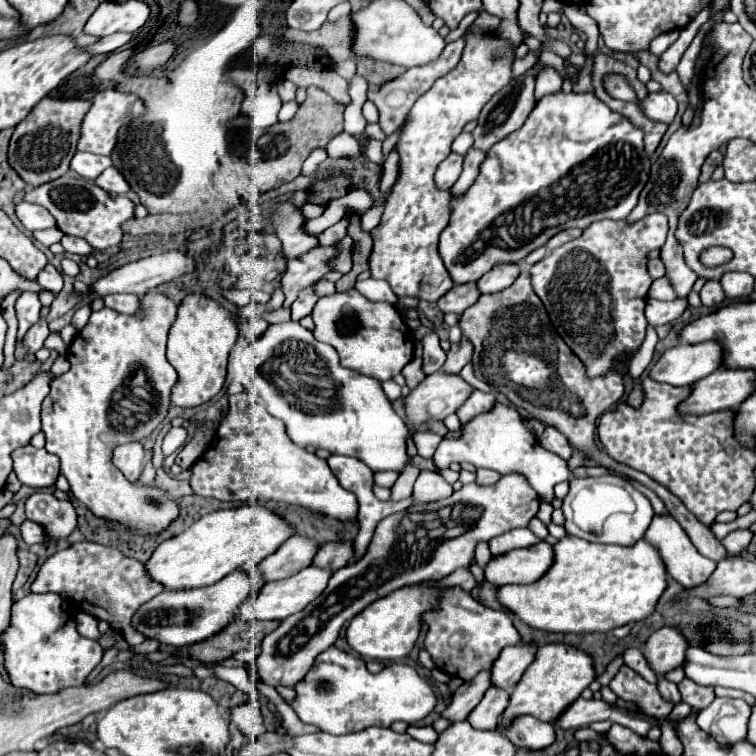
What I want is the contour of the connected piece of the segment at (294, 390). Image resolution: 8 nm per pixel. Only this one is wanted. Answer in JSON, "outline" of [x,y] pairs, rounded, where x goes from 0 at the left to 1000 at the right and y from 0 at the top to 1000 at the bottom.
{"outline":[[[373,426],[360,429],[354,437],[333,452],[320,466],[320,479],[328,500],[341,513],[347,529],[352,532],[354,545],[373,556],[378,563],[378,574],[394,590],[415,590],[431,593],[439,601],[468,603],[479,608],[489,622],[521,622],[532,624],[540,601],[537,601],[537,577],[540,563],[534,556],[519,542],[516,529],[505,516],[505,505],[489,497],[479,497],[471,489],[455,487],[447,479],[447,468],[429,452],[421,452],[410,437],[397,431],[394,426]]]}

